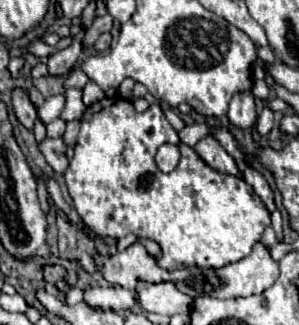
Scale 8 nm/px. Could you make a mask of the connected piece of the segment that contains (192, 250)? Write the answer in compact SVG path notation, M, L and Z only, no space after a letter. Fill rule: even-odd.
M105 97L87 107L79 141L75 145L75 157L65 171L65 183L73 205L87 227L99 235L123 239L135 233L145 239L153 239L161 247L161 257L155 259L161 269L173 271L179 267L225 267L247 257L253 245L261 239L263 229L271 225L271 215L251 187L231 175L217 173L187 145L181 145L175 129L165 119L159 105L151 105L145 113L137 113L133 103L121 97ZM163 143L173 143L181 151L181 161L171 173L161 173L155 165L155 151Z

